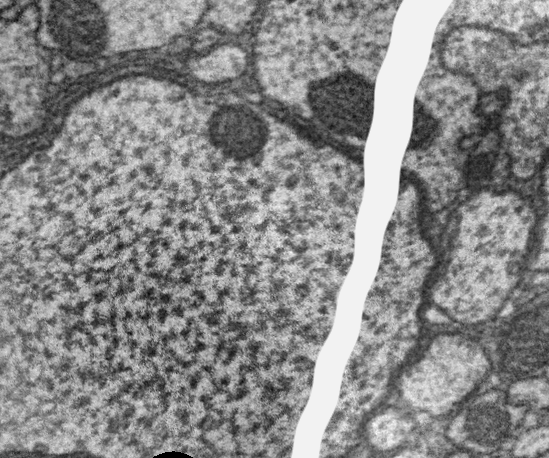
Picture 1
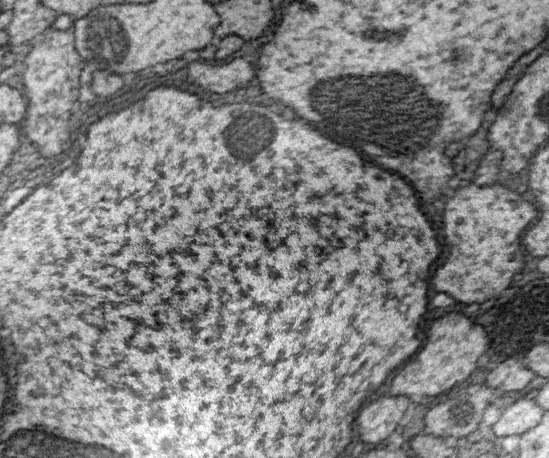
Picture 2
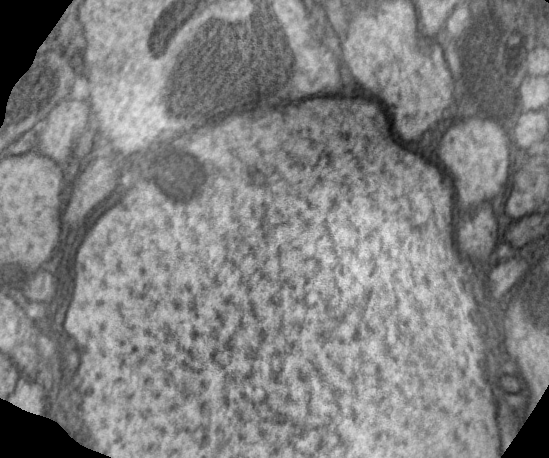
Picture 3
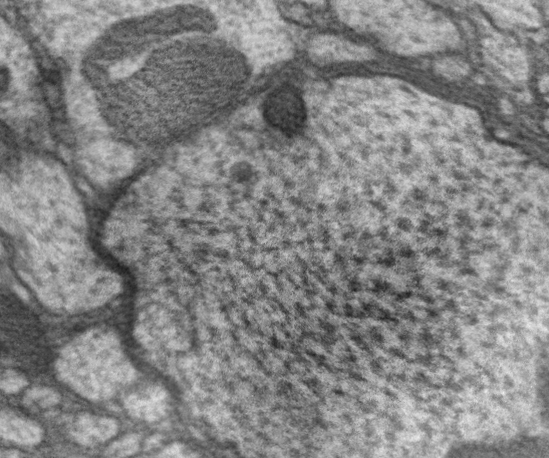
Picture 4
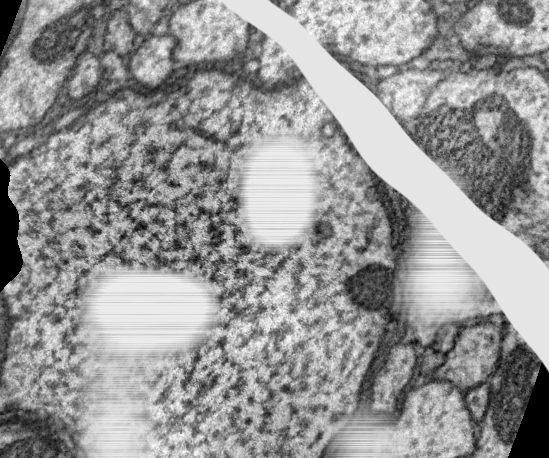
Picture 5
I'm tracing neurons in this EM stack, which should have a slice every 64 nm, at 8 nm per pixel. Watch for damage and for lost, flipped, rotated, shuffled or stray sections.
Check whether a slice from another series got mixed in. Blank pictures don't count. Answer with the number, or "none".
none

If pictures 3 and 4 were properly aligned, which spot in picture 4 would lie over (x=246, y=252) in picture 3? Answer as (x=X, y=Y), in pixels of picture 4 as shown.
(x=305, y=219)

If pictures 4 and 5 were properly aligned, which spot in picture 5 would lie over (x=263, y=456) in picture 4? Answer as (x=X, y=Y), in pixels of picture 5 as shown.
(x=46, y=153)

